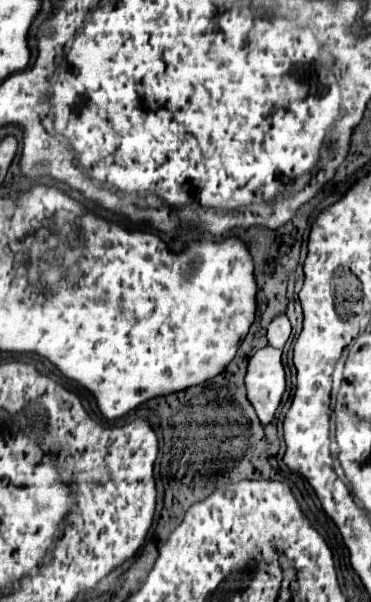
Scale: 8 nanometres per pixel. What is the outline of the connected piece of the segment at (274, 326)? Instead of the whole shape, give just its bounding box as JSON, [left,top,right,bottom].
[267,315,291,349]

